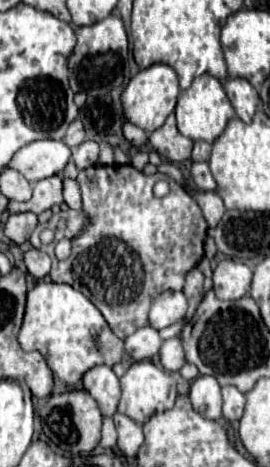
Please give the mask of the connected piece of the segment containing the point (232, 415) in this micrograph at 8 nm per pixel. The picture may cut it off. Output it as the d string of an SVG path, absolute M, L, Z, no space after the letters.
M223 386L223 418L237 422L245 410L245 396L235 386Z

